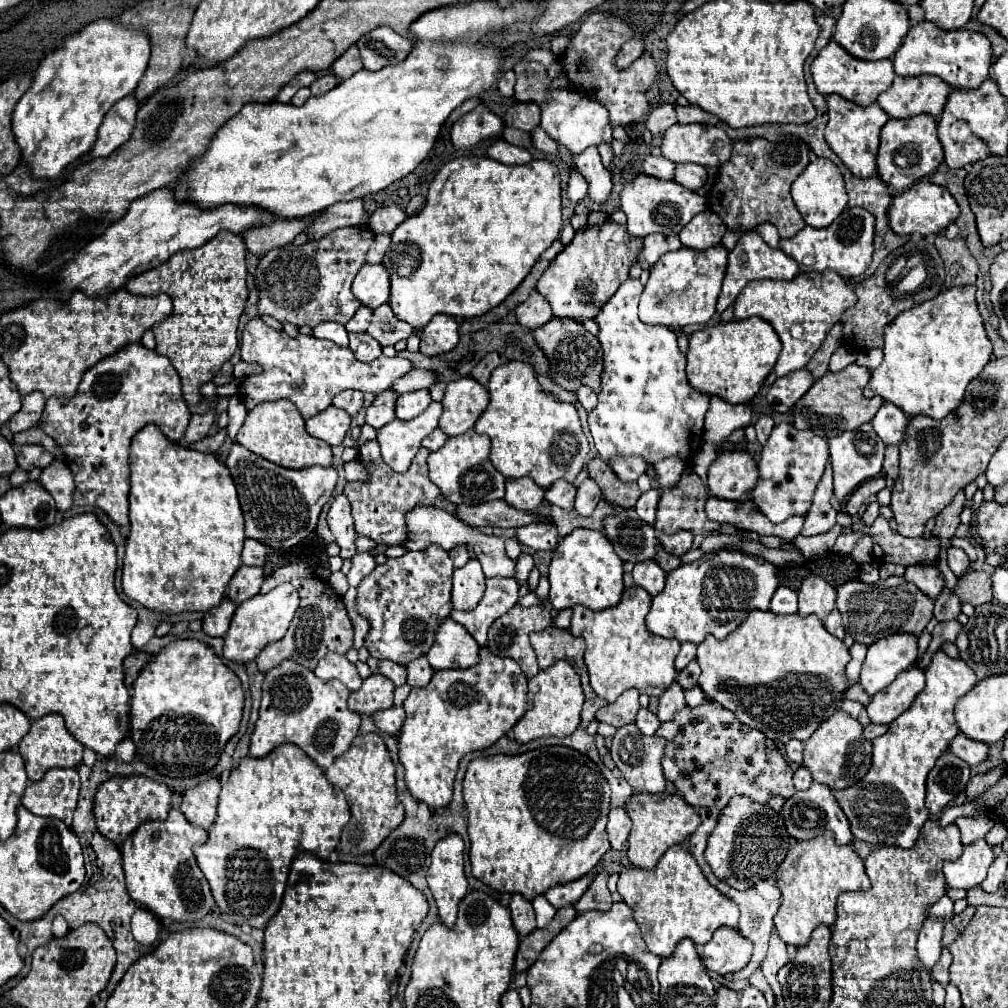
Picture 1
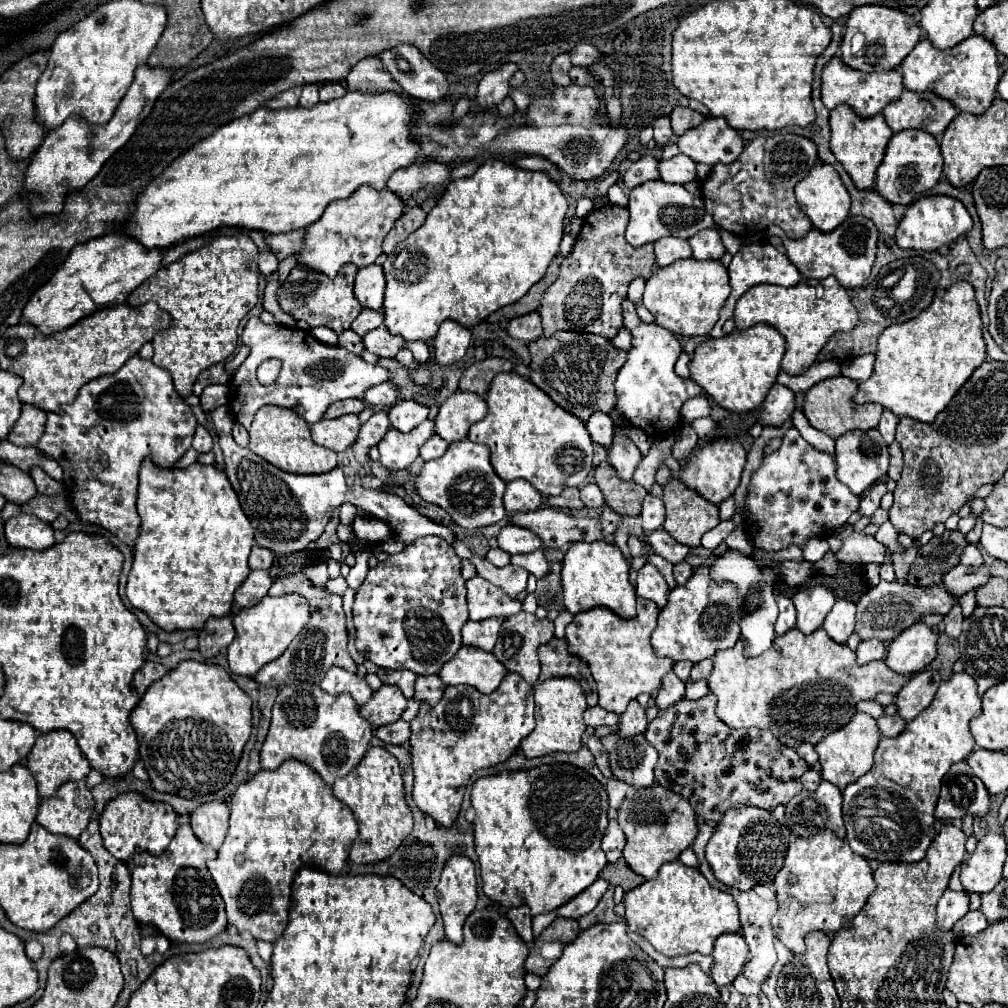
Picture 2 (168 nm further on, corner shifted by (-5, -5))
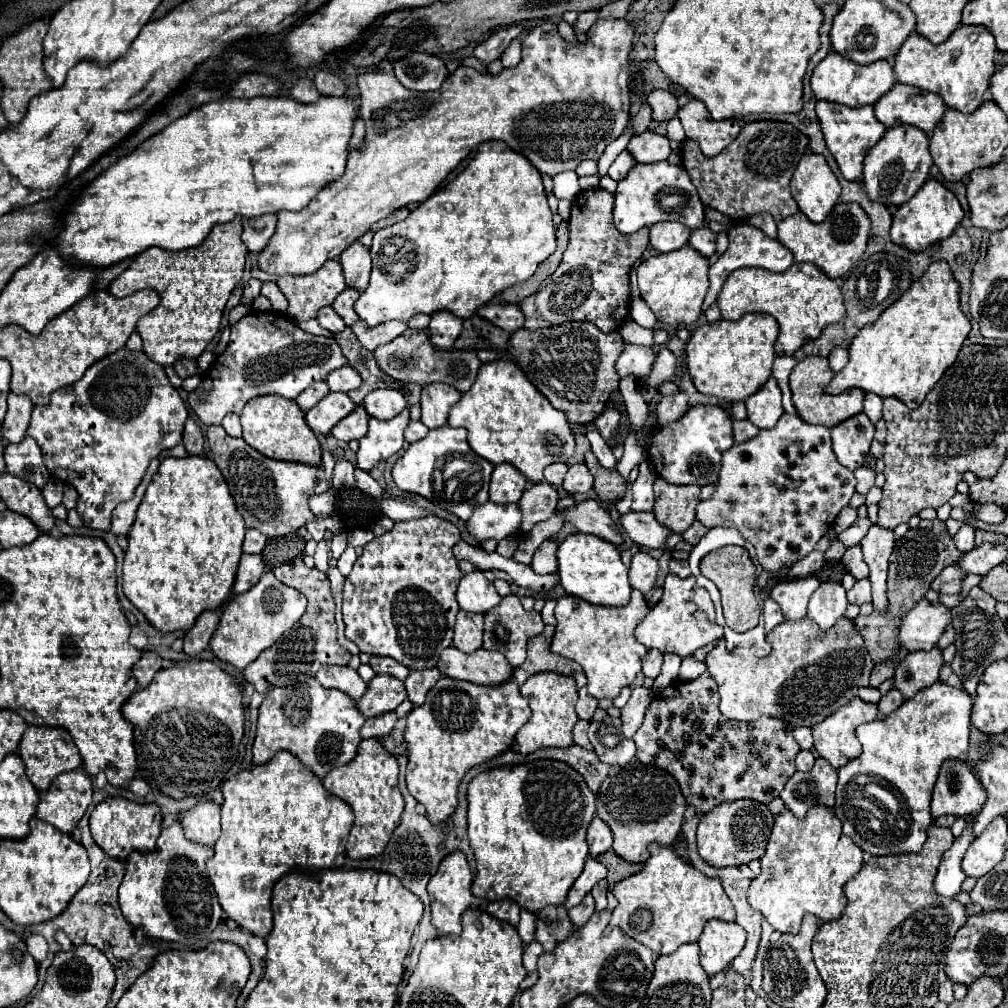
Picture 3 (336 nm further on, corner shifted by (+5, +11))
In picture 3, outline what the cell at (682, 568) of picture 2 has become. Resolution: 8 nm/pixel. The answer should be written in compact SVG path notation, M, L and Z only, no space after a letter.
M670 560L670 572L680 576L680 578L688 578L690 576L690 566L686 560Z

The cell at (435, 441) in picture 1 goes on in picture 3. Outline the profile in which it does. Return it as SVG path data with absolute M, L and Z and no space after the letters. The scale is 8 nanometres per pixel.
M410 422L404 430L404 440L406 442L416 442L416 440L422 440L426 436L428 428L422 424L422 422Z

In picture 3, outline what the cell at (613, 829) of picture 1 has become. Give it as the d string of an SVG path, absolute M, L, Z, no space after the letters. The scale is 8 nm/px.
M594 816L594 820L588 826L586 842L590 846L592 856L600 856L612 848L612 832L610 832L608 824L604 820L600 820L598 816Z

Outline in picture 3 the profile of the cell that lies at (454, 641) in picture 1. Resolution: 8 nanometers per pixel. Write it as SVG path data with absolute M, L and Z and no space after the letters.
M450 646L442 652L438 670L442 676L486 686L498 686L512 678L512 666L502 652L490 652L484 648L476 650L474 654L464 654Z

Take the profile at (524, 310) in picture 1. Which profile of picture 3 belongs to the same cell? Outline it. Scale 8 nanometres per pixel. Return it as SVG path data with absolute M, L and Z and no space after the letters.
M486 304L478 310L478 316L506 332L514 332L524 326L524 314L516 304Z

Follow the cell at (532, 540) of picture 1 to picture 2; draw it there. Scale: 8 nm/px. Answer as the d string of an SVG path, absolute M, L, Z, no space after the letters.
M506 524L498 534L498 546L510 554L528 554L542 548L542 540L526 528Z

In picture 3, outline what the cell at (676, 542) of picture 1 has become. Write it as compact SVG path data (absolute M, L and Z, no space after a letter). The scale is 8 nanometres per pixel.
M634 512L620 516L622 528L628 532L630 540L644 548L662 548L670 530L662 528L662 524L654 518L652 512Z

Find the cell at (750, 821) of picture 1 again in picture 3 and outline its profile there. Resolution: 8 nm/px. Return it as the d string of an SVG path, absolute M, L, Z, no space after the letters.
M734 800L722 802L712 812L704 814L698 824L698 852L702 860L710 866L740 866L752 860L758 860L766 852L766 844L772 832L774 816L770 814L766 804L758 804L756 800Z

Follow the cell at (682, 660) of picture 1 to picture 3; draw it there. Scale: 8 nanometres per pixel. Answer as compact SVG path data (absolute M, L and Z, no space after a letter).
M664 654L664 664L662 664L662 672L658 674L658 678L654 680L654 686L652 690L658 694L662 692L666 686L670 686L672 682L676 682L678 678L678 670L680 670L680 662L682 658L680 656L674 656L674 654Z

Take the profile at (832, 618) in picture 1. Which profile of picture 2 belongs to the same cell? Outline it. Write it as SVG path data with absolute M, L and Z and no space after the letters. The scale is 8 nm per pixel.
M838 600L832 608L832 612L824 620L824 630L828 636L840 644L848 640L848 636L854 632L854 616L856 616L856 606L854 602L848 600Z

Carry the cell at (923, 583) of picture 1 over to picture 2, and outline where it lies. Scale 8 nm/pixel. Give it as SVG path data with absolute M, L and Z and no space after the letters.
M954 566L952 570L948 570L944 574L944 580L942 580L942 586L946 588L948 594L952 596L962 596L970 590L976 590L978 586L986 584L990 578L990 570L988 566L980 566L980 568L968 568L968 566Z

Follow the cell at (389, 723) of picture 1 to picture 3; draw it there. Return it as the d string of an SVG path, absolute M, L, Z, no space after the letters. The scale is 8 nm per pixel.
M386 712L382 716L368 718L366 724L360 730L360 736L362 738L382 738L382 736L388 736L392 732L392 728L396 726L396 720L398 720L396 712Z

